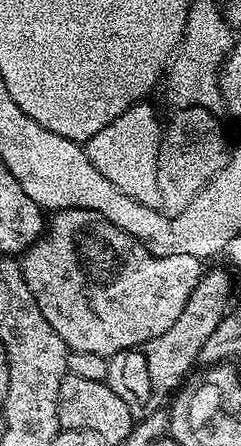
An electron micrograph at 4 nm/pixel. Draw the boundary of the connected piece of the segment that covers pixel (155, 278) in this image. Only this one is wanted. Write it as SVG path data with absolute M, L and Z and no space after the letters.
M58 210L51 215L46 233L22 255L24 279L42 308L42 316L50 320L50 328L62 336L69 351L93 354L103 358L146 344L154 336L162 336L166 328L174 328L174 320L202 273L201 259L194 256L154 256L134 236L122 232L110 220L93 210Z

